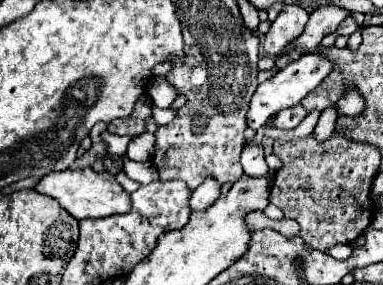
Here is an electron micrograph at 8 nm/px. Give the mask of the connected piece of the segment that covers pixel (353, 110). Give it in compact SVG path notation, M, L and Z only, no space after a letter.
M353 88L337 102L337 110L341 114L345 114L345 116L357 116L357 114L363 112L363 108L365 108L363 96L357 90L353 90Z

